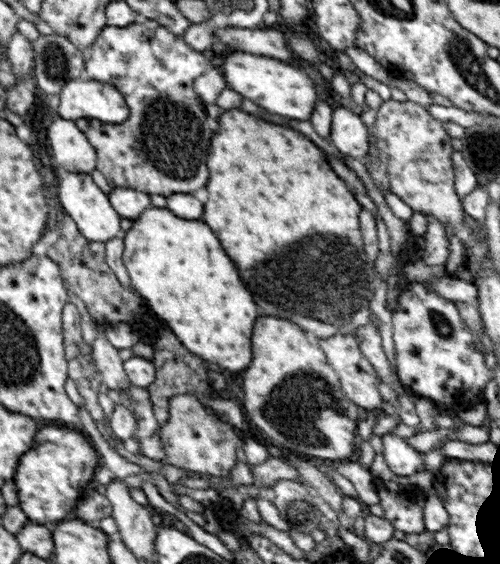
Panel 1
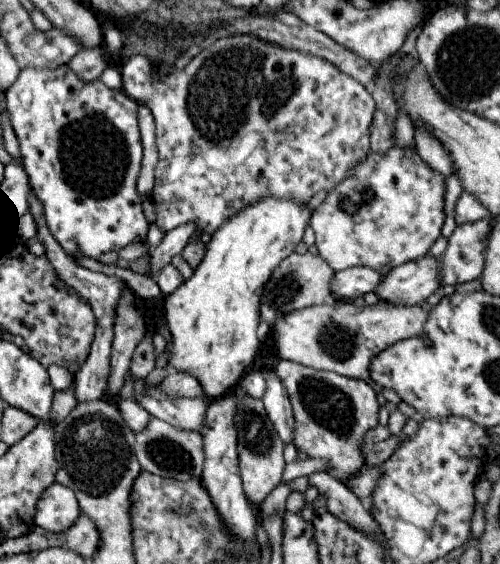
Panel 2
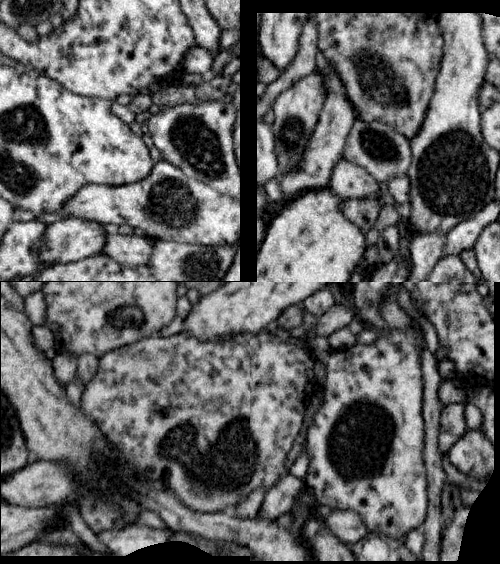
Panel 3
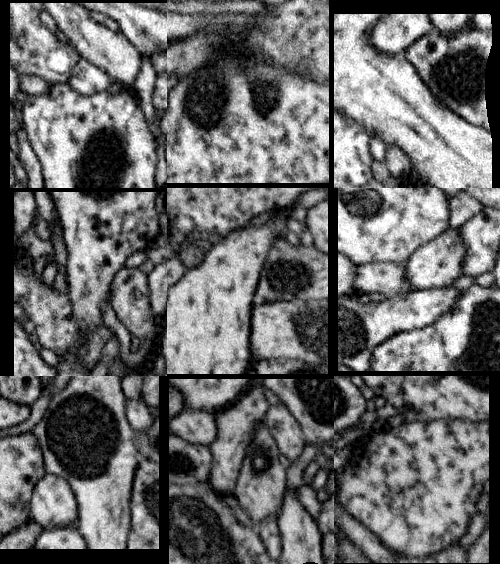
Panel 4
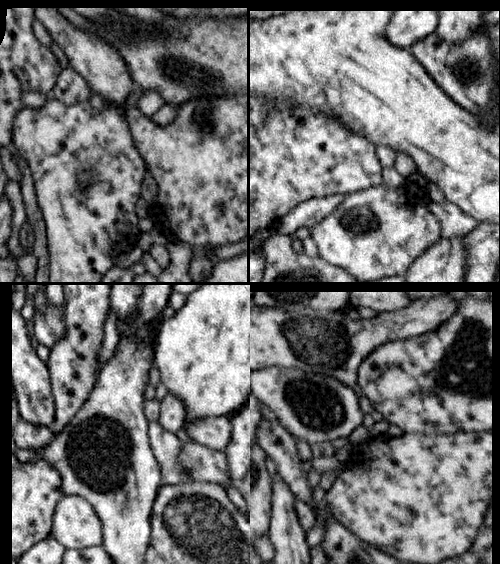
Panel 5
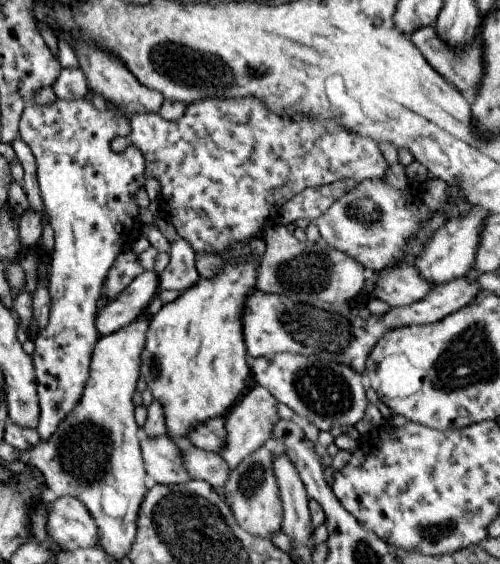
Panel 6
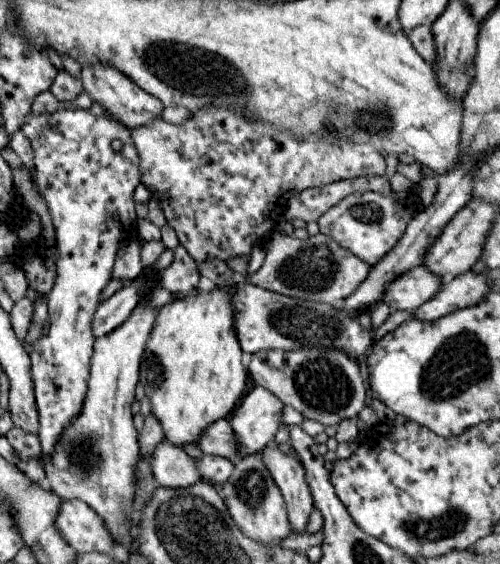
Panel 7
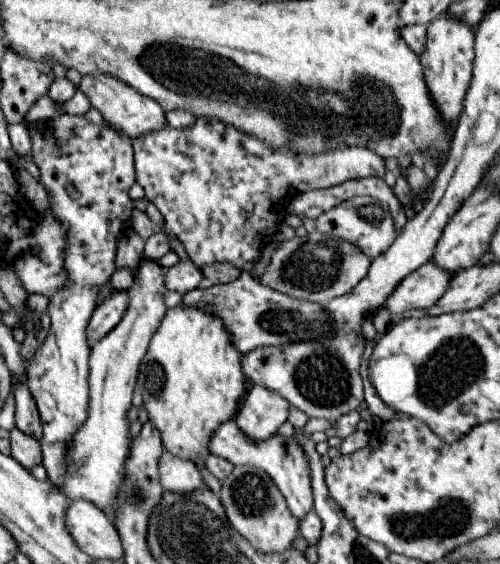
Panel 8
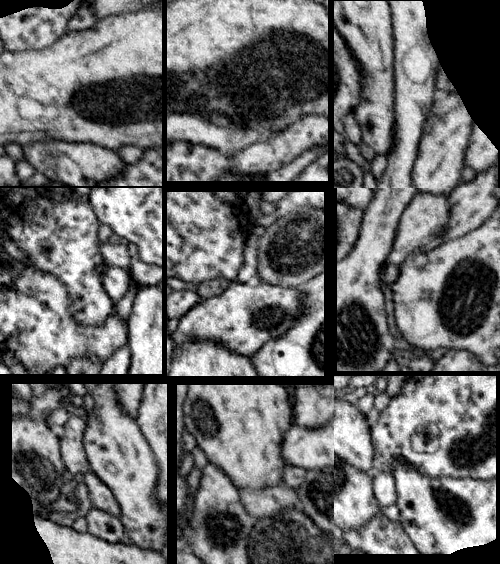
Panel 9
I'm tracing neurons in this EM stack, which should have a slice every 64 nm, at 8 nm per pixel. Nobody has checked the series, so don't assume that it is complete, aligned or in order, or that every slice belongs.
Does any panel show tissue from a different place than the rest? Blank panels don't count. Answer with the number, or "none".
1

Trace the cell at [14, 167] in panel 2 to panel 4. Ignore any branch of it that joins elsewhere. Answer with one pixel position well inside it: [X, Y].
[22, 206]

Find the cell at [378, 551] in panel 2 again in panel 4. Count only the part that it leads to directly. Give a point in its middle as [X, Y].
[333, 547]

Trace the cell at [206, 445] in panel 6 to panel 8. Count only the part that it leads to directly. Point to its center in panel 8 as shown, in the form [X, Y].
[282, 459]

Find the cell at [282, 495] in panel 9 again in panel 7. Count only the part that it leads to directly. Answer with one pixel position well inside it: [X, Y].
[172, 469]

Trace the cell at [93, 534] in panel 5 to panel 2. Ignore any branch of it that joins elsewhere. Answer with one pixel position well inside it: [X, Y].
[55, 511]

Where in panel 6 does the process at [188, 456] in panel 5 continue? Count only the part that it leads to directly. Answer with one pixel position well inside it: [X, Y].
[207, 467]

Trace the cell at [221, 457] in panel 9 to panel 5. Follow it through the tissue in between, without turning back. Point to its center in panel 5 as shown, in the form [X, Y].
[209, 356]

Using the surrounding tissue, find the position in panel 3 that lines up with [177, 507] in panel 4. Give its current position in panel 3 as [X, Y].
[388, 101]

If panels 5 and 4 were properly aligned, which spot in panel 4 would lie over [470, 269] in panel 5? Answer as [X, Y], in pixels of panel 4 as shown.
[476, 253]

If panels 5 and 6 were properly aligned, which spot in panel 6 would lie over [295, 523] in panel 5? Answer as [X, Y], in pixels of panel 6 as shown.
[304, 513]

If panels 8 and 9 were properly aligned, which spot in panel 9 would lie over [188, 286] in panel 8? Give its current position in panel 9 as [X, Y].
[183, 310]

